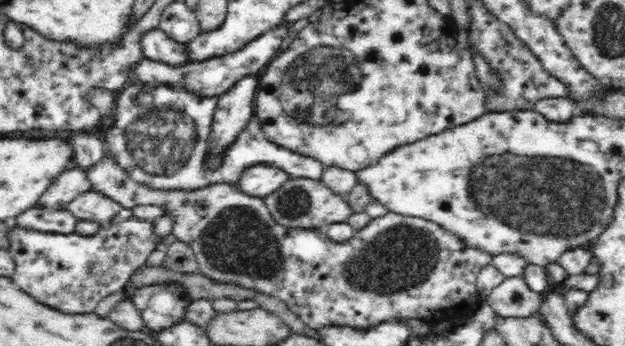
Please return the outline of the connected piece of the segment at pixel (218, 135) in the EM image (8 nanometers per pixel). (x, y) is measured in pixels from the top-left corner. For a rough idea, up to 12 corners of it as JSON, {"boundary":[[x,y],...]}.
{"boundary":[[258,74],[218,97],[203,168],[218,170],[253,118]]}

